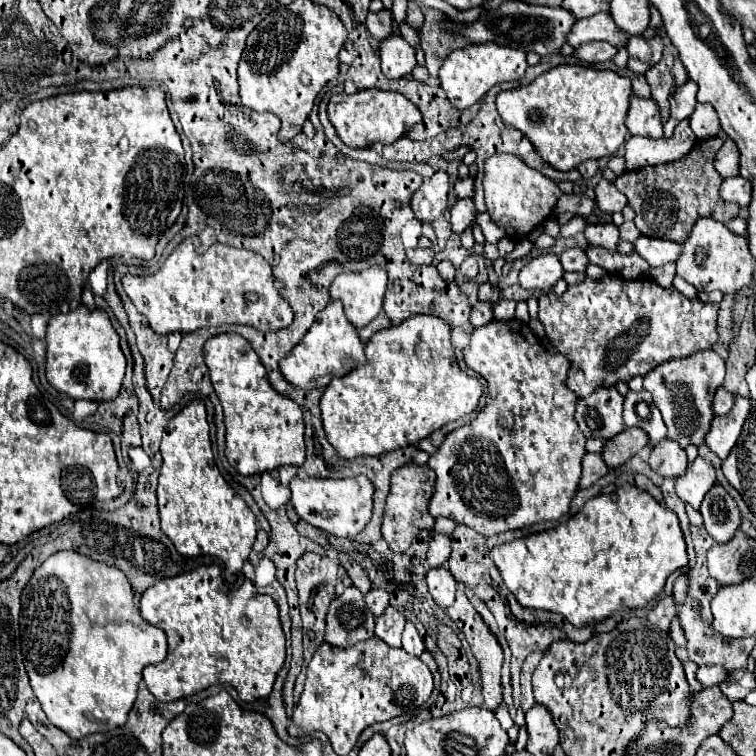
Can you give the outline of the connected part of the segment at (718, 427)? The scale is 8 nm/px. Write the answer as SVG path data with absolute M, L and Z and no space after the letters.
M734 393L734 407L728 415L724 417L714 417L710 431L706 435L706 445L712 453L716 453L720 459L726 459L728 453L732 451L732 447L736 445L740 433L742 433L742 425L748 417L750 411L750 399L740 397L738 393Z

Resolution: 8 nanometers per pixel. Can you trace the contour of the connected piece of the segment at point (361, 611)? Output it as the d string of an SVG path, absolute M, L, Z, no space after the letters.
M348 587L330 603L324 641L334 647L348 647L370 637L374 637L374 615L368 611L364 595L356 587Z

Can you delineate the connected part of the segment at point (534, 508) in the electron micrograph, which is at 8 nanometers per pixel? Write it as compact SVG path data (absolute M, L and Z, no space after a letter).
M518 319L490 321L488 325L474 329L470 335L470 347L464 351L464 361L488 381L488 397L478 417L448 433L438 451L430 455L428 465L436 473L434 495L428 507L430 515L450 517L484 537L508 529L524 529L540 521L560 519L568 511L578 489L582 457L586 453L586 437L580 433L574 419L578 399L564 385L570 361L560 353L544 349L532 329Z

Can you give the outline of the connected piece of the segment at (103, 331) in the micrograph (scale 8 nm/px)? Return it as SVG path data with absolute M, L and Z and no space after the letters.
M80 305L68 313L58 313L48 321L46 329L46 379L48 383L66 393L72 399L92 399L92 401L110 401L116 399L122 387L126 371L126 357L118 345L118 333L114 331L108 313L94 309L90 311L86 305Z

